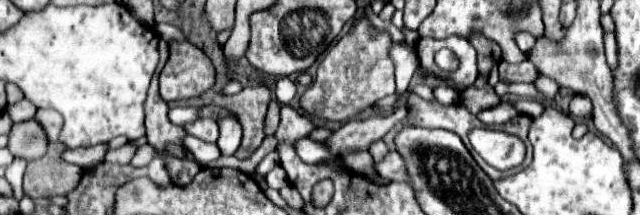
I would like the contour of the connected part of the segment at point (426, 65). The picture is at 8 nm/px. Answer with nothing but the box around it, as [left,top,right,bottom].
[415,37,443,75]

